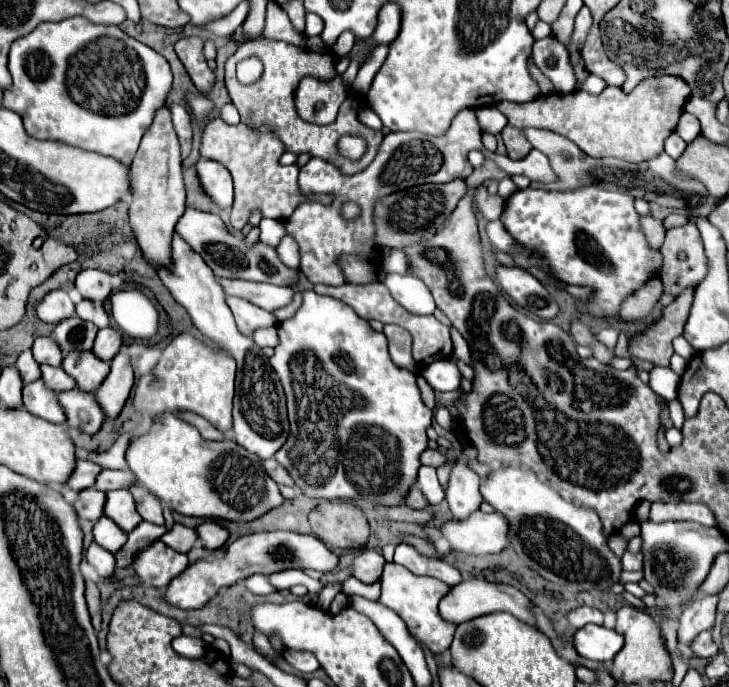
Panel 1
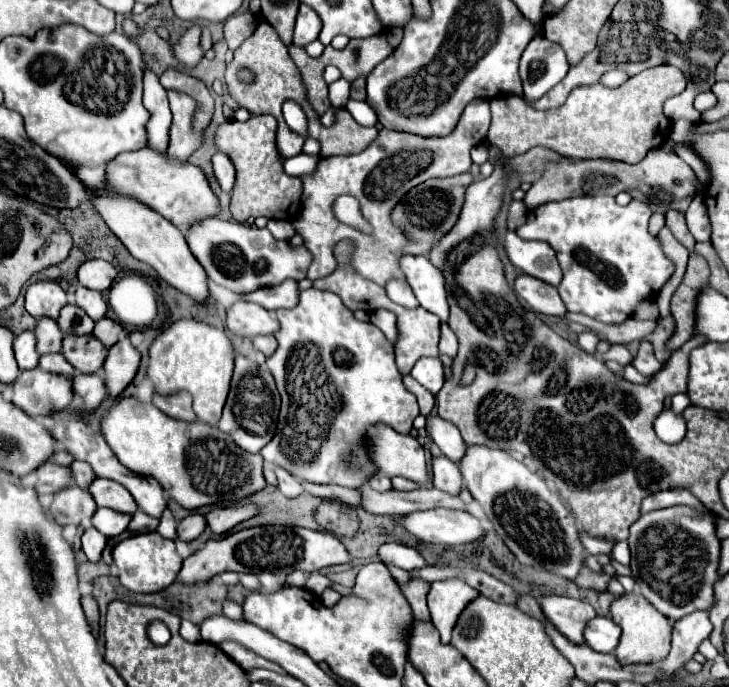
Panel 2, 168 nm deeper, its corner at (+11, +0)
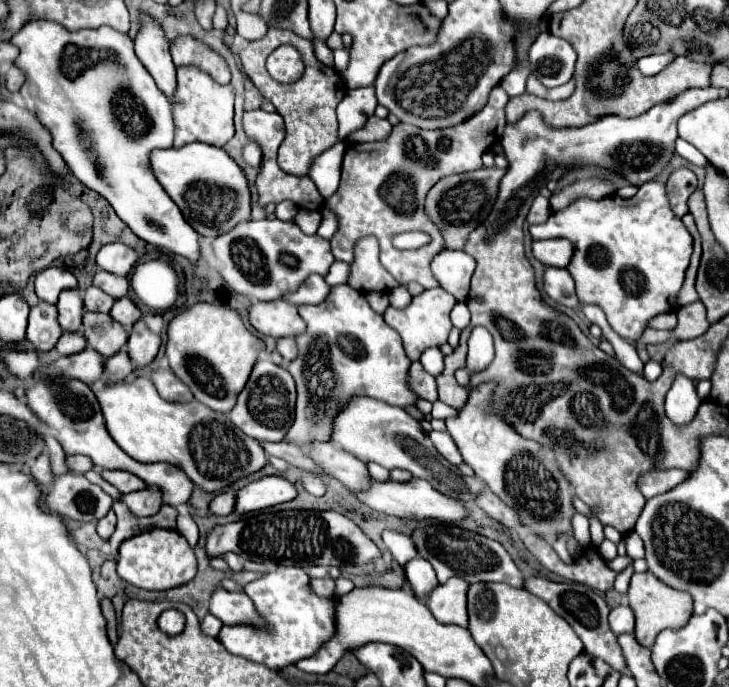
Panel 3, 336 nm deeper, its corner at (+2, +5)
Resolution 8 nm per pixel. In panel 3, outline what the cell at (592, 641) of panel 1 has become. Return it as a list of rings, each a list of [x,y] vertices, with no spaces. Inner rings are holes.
[[[621,604],[621,606],[613,608],[611,614],[609,614],[609,624],[611,624],[611,630],[615,634],[633,632],[635,630],[635,614],[633,614],[631,606]]]

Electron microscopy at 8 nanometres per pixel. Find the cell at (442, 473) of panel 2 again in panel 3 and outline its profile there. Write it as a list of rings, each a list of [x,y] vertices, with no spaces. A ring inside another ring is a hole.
[[[431,430],[431,432],[429,432],[429,438],[431,438],[433,446],[439,450],[439,454],[441,454],[445,460],[449,460],[449,462],[455,464],[455,466],[459,466],[459,464],[463,462],[463,458],[461,458],[461,454],[459,454],[453,438],[451,438],[447,432],[435,432],[435,430]]]

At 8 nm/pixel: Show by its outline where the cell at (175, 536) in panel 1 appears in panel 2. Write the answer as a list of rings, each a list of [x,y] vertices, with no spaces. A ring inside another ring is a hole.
[[[190,515],[186,519],[182,519],[178,523],[178,529],[176,529],[176,541],[192,541],[196,539],[202,531],[206,529],[206,523],[204,523],[204,515]]]

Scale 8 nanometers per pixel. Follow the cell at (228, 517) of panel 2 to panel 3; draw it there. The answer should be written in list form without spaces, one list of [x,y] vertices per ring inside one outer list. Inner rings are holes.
[[[263,476],[237,492],[235,512],[245,514],[263,510],[281,502],[289,502],[297,496],[297,486],[283,476]]]

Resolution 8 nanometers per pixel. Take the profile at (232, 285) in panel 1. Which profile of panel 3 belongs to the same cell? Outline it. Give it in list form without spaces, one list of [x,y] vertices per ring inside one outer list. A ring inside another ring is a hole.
[[[313,274],[299,286],[297,292],[289,294],[289,298],[285,298],[285,300],[293,302],[297,306],[299,304],[321,304],[329,296],[329,292],[331,292],[331,286],[323,280],[323,276]]]

